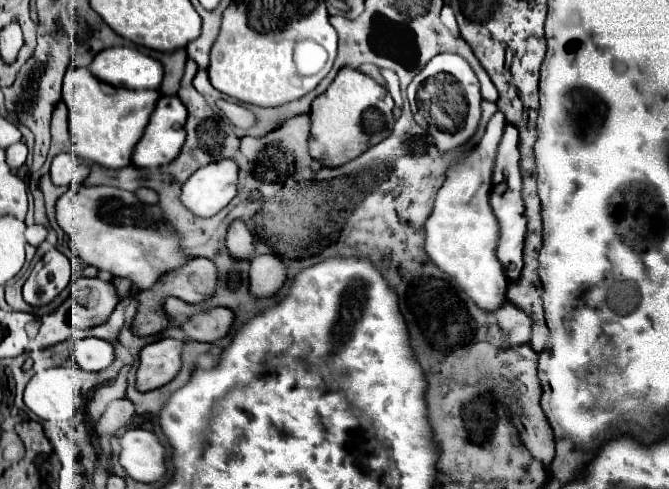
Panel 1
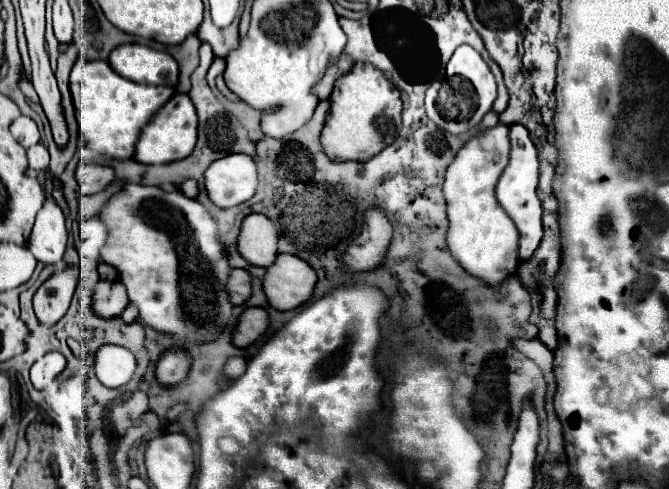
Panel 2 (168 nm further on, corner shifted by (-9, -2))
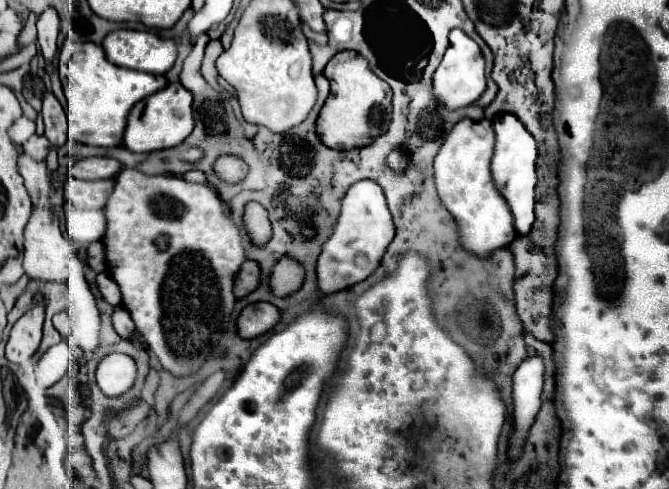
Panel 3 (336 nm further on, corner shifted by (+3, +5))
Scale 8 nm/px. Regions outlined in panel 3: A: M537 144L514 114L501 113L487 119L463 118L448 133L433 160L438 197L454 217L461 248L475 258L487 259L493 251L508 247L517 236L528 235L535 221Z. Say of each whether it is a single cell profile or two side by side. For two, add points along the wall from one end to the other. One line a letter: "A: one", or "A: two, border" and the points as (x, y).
A: two, border (491, 119), (494, 133), (490, 158), (492, 183), (505, 199), (517, 235)

